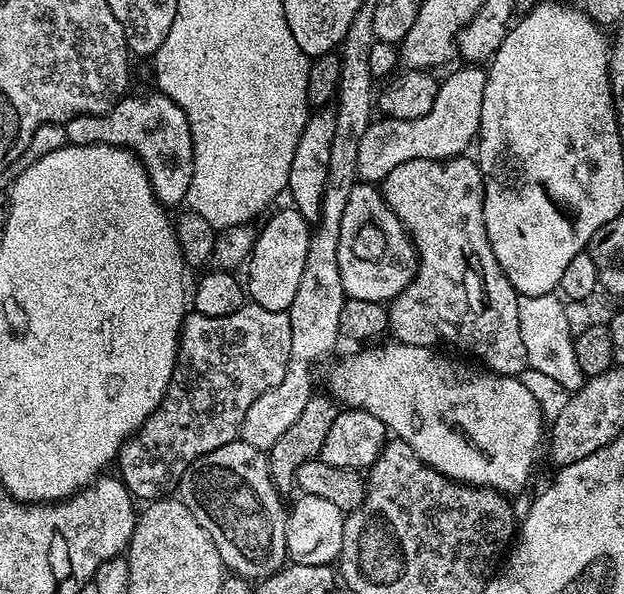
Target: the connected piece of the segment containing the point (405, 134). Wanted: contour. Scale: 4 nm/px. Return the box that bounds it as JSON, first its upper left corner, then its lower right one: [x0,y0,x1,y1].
[358,66,486,183]

